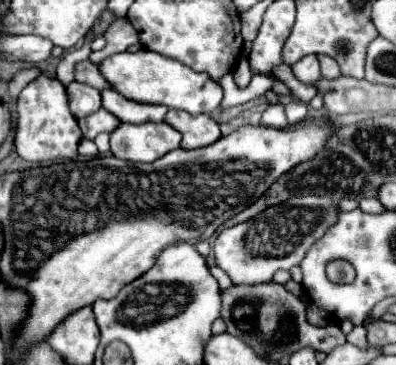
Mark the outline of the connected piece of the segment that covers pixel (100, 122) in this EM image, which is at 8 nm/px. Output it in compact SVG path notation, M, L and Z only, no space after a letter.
M100 109L94 115L88 115L86 119L80 121L80 129L86 139L96 139L98 133L112 133L118 125L120 121L114 115L110 115L106 109Z

